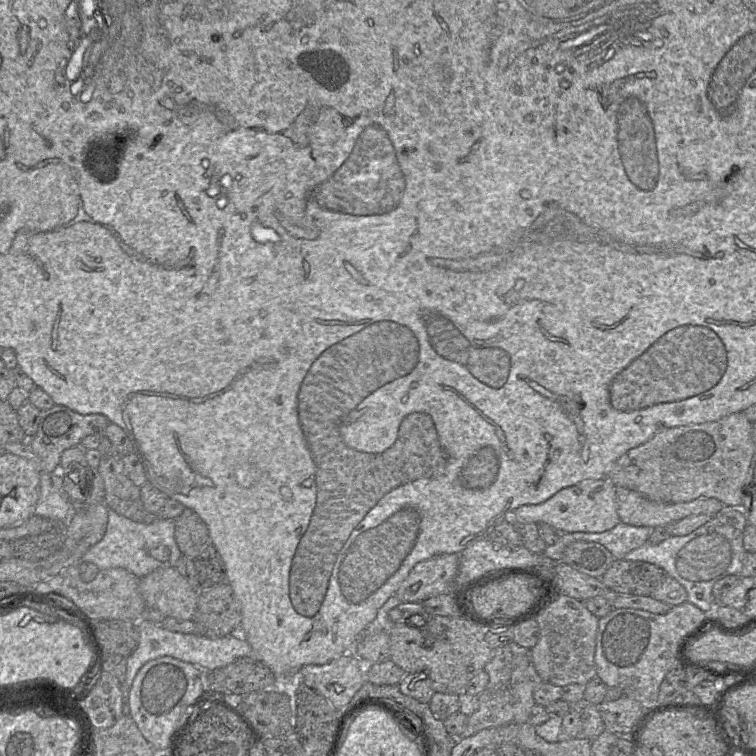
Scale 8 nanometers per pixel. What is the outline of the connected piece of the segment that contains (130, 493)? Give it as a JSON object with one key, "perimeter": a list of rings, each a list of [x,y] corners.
{"perimeter":[[[103,455],[98,472],[104,483],[104,503],[109,510],[138,523],[151,523],[156,515],[147,512],[143,506],[140,488],[128,478],[122,461],[123,456]]]}

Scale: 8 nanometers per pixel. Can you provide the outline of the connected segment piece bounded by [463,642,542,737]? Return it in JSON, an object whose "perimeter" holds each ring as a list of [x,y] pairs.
{"perimeter":[[[515,642],[495,649],[484,671],[488,674],[489,682],[485,690],[477,696],[477,710],[468,716],[463,737],[472,736],[484,729],[526,723],[529,721],[532,707],[536,704],[534,691],[542,679],[534,667],[531,649]]]}

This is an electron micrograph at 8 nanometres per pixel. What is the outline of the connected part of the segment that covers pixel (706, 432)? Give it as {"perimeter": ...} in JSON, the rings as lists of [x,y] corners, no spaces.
{"perimeter":[[[742,412],[719,420],[658,431],[647,442],[630,449],[611,466],[607,478],[616,486],[663,503],[715,498],[724,507],[741,509],[742,487],[754,453],[751,422]]]}

